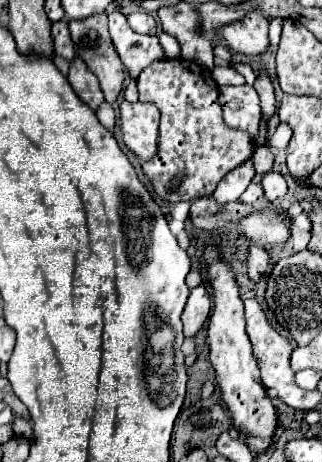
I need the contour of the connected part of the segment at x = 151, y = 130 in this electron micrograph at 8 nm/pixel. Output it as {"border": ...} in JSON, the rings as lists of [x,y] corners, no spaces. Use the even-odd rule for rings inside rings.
{"border":[[[121,102],[121,132],[125,148],[141,160],[157,152],[159,112],[155,104]]]}

